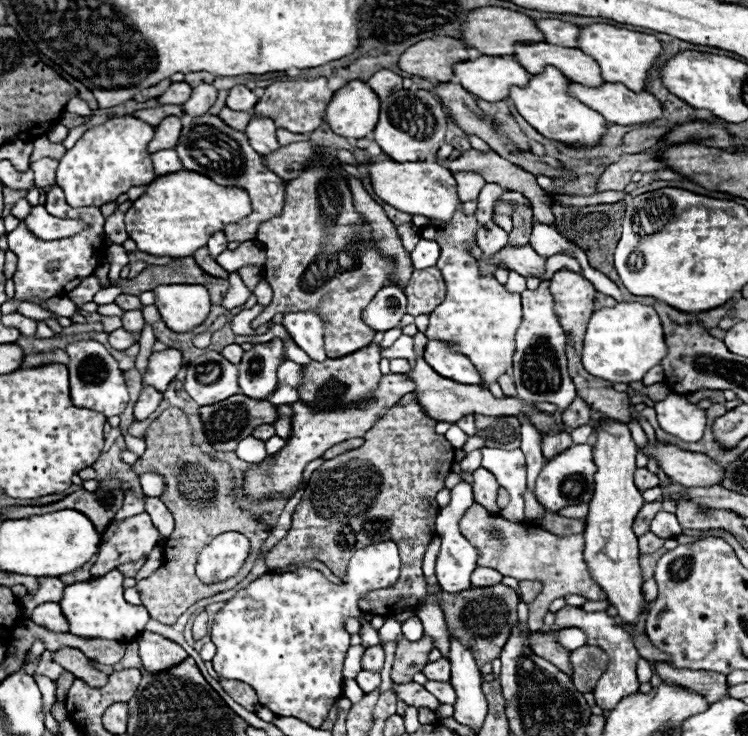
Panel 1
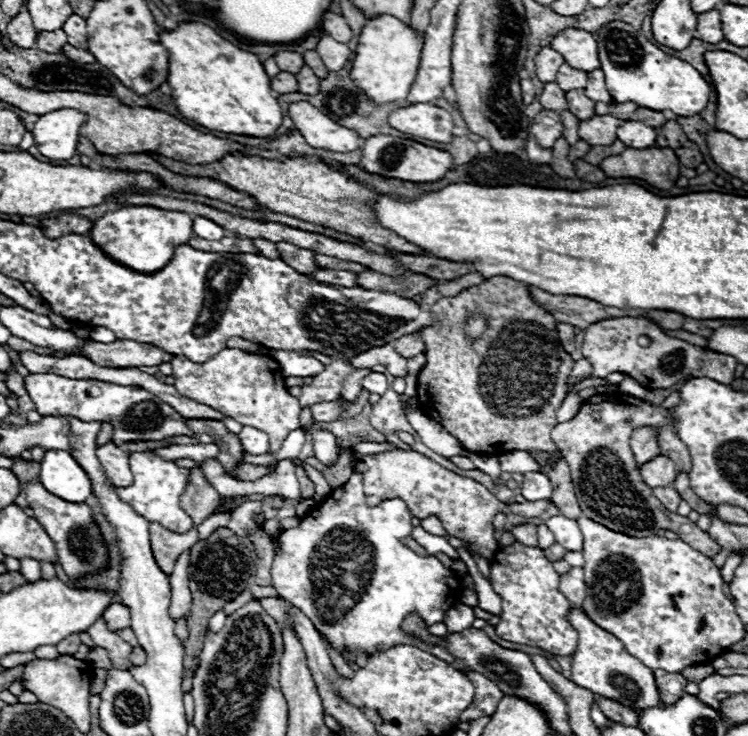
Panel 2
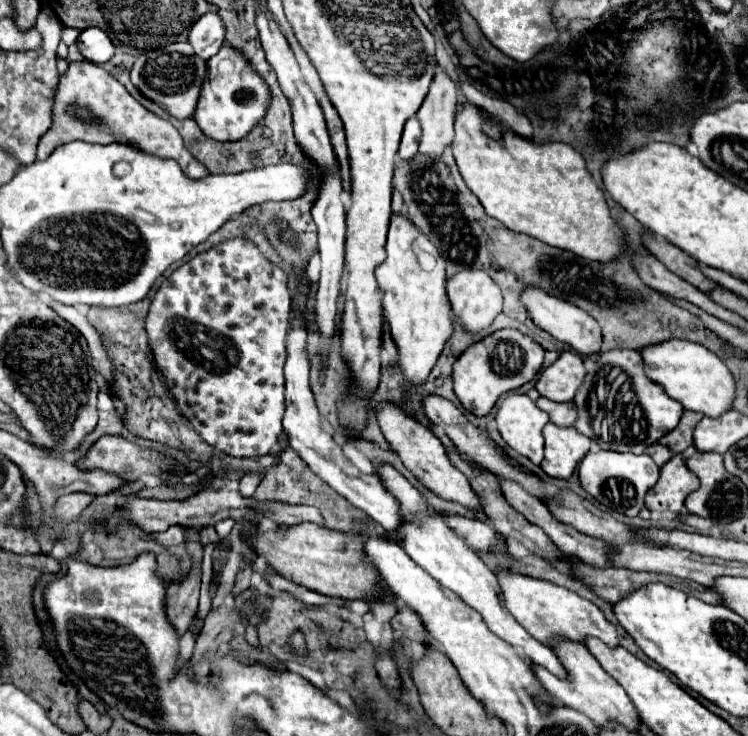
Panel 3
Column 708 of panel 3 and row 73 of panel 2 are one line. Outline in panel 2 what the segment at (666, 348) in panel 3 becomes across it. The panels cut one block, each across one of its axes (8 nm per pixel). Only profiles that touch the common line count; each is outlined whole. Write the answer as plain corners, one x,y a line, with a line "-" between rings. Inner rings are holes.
382,14
378,18
366,20
360,32
360,42
356,48
356,58
352,62
350,78
376,104
404,100
418,74
424,42
426,42
426,34
420,34
412,26
412,22
404,24
402,20
390,14

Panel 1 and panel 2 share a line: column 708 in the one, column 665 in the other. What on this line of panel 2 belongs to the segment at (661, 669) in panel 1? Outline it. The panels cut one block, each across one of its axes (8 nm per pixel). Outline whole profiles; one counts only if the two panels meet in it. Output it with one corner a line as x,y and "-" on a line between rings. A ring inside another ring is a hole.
654,670
654,680
660,692
660,698
664,704
672,704
674,700
678,700
678,696
684,696
684,686
688,684
686,678
682,678
680,674
668,674
662,670

